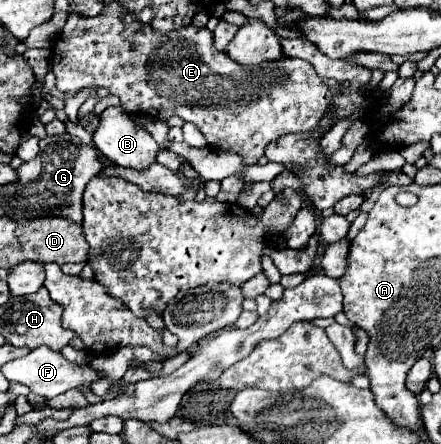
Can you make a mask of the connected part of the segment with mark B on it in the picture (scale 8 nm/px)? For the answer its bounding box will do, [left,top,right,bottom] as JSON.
[93,106,159,170]

